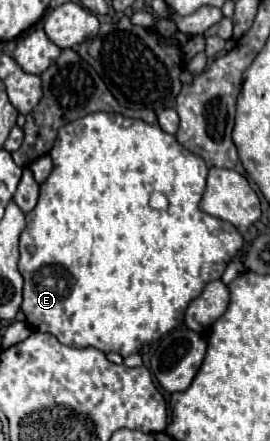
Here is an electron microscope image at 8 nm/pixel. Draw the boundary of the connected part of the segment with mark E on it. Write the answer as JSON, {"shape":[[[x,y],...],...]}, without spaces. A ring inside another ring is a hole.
{"shape":[[[95,112],[85,118],[79,118],[75,122],[69,122],[63,126],[57,134],[55,146],[49,152],[53,158],[53,172],[49,178],[41,184],[41,194],[37,206],[27,214],[27,226],[21,232],[19,239],[19,272],[25,278],[23,286],[23,304],[21,310],[33,330],[39,332],[49,332],[53,334],[61,344],[73,346],[73,348],[97,348],[101,352],[117,352],[123,358],[129,354],[139,352],[145,344],[157,342],[163,334],[169,330],[177,328],[183,322],[183,312],[187,310],[189,302],[203,292],[205,284],[217,280],[223,276],[227,264],[231,258],[243,248],[243,238],[237,232],[237,228],[225,220],[219,220],[211,214],[205,214],[199,210],[199,202],[205,190],[205,180],[207,180],[207,166],[205,162],[183,148],[175,136],[163,132],[159,124],[147,124],[143,120],[135,118],[123,118],[121,114],[107,114],[107,112]],[[153,190],[159,190],[167,196],[169,200],[169,210],[167,212],[157,212],[149,208],[147,200]]]}

